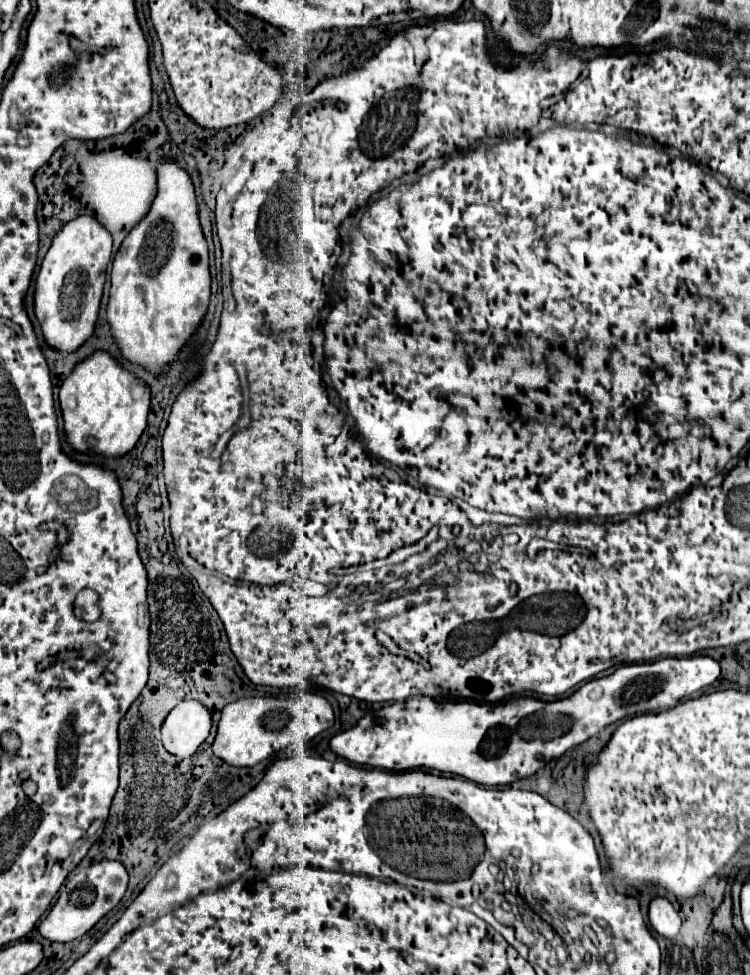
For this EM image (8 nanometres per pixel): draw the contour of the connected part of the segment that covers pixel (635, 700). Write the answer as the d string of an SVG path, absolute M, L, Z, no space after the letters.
M689 656L689 658L661 658L647 664L629 664L617 668L605 678L597 678L581 686L575 694L555 702L543 702L537 698L521 696L499 704L477 704L477 702L438 702L427 696L411 696L403 702L385 702L377 712L363 716L357 726L331 738L331 750L353 762L383 770L437 770L443 774L463 776L481 786L505 786L515 780L533 776L545 762L559 758L567 750L579 746L581 742L597 736L601 730L619 722L623 718L661 712L673 708L685 696L713 684L719 678L719 662L709 656Z

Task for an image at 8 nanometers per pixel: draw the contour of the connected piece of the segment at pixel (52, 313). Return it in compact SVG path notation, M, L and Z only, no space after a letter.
M79 216L67 222L53 238L53 244L47 256L43 258L41 270L35 280L35 316L39 320L45 342L51 348L69 354L69 352L75 352L79 346L83 346L85 340L93 334L101 296L103 296L103 286L107 280L107 264L111 260L111 242L113 242L111 234L91 216Z

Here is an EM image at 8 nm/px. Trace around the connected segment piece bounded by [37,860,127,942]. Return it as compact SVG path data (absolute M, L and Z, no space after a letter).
M103 860L79 870L59 890L59 898L45 920L39 924L39 934L49 942L71 942L89 932L109 910L113 910L127 890L127 870L117 860Z

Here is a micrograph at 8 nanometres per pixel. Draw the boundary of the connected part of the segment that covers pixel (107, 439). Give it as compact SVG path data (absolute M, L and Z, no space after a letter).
M95 352L69 374L61 386L59 402L65 440L75 452L121 458L135 448L147 426L149 388L107 352Z

